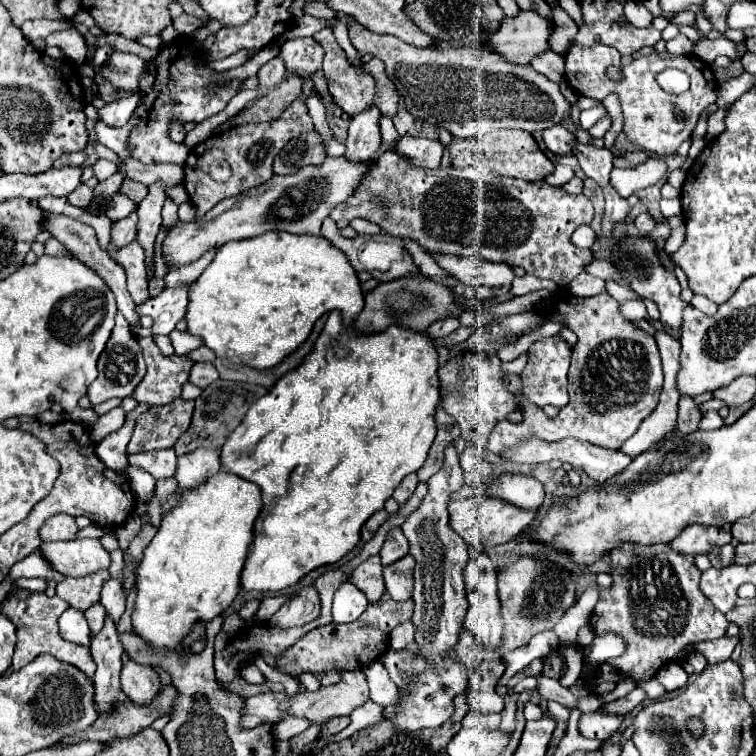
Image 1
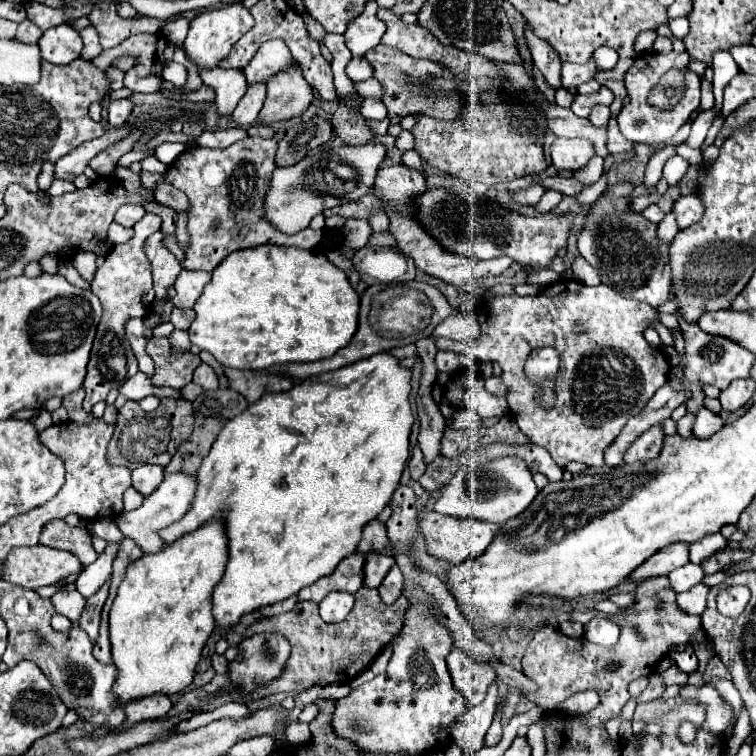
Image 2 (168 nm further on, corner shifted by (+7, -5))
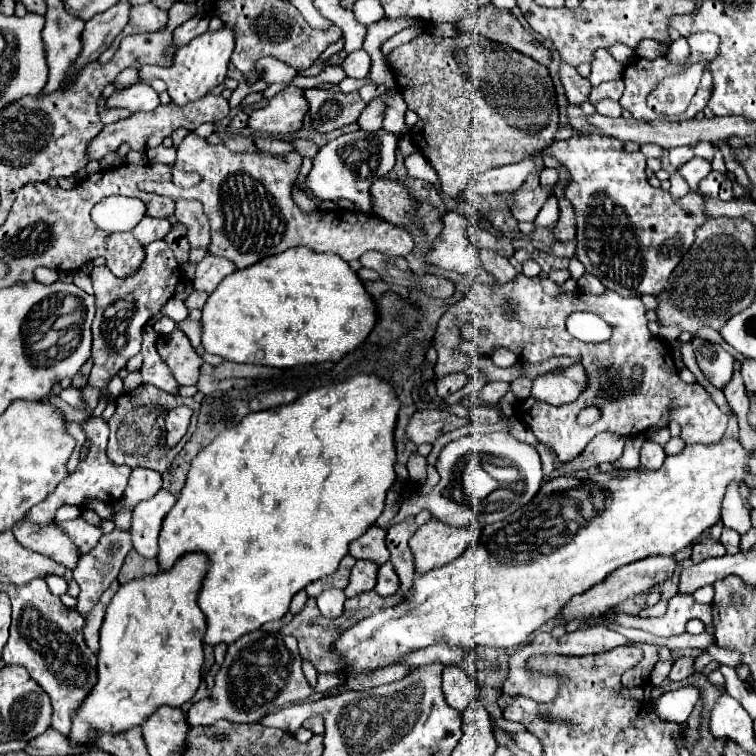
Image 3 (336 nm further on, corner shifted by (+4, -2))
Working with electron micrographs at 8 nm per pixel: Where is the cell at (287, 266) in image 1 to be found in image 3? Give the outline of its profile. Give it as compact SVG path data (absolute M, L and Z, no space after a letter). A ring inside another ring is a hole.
M292 247L276 257L268 257L262 259L260 263L248 267L248 269L238 269L232 275L228 275L228 279L224 279L224 283L220 283L220 287L216 287L216 291L210 295L208 303L202 309L202 323L204 323L204 333L202 333L202 343L206 347L208 353L212 355L220 355L226 361L232 363L252 363L252 365L264 365L264 367L274 367L274 369L292 369L292 367L300 367L300 365L316 365L316 363L324 363L324 361L340 361L344 355L348 355L350 351L354 351L356 347L360 347L368 335L372 333L374 325L378 323L378 313L376 313L376 303L374 297L366 291L364 283L360 281L358 273L350 269L350 265L340 259L336 253L316 253L310 247Z

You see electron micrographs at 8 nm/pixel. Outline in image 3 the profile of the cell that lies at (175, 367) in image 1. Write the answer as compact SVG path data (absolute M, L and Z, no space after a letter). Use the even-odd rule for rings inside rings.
M180 329L158 337L156 349L160 357L172 367L172 373L180 385L194 385L198 381L202 359L196 355L188 337Z

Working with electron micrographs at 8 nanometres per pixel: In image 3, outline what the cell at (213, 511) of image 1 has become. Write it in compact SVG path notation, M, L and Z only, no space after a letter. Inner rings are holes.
M184 555L170 571L134 579L118 589L100 627L98 681L76 709L76 715L72 715L72 731L66 735L72 747L84 747L84 751L90 753L100 733L124 733L142 725L158 707L180 707L194 697L202 679L200 669L204 661L202 637L206 631L206 617L196 601L202 579L204 555Z

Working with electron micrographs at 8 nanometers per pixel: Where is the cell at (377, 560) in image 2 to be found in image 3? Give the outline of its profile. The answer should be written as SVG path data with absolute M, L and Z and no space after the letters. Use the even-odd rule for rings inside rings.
M358 561L352 569L350 583L344 587L344 595L350 599L350 597L356 597L364 591L372 591L376 585L376 571L378 571L376 563Z

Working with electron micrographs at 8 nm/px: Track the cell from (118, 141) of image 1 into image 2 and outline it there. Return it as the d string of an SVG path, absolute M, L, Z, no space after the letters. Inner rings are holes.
M145 156L143 160L141 160L141 170L147 170L147 172L165 172L167 170L167 166L163 164L163 162L159 162L155 156Z

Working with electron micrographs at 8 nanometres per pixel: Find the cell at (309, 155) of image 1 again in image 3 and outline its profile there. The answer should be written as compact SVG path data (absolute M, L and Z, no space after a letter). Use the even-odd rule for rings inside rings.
M312 87L304 89L304 97L310 103L312 125L320 133L328 133L354 123L366 107L358 91L340 93L338 89L330 87Z

